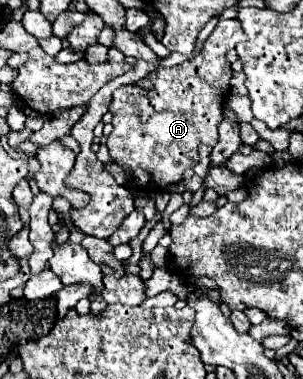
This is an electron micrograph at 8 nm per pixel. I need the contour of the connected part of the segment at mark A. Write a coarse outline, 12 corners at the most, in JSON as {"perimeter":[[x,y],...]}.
{"perimeter":[[221,20],[195,58],[113,92],[107,170],[149,192],[215,146],[245,34]]}

